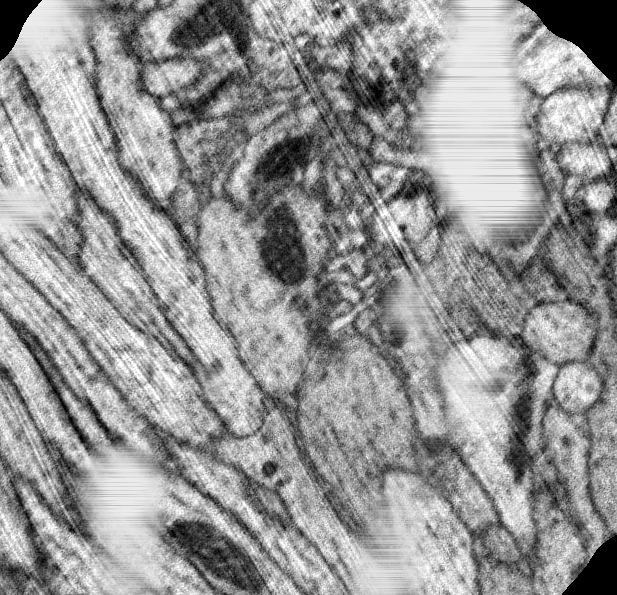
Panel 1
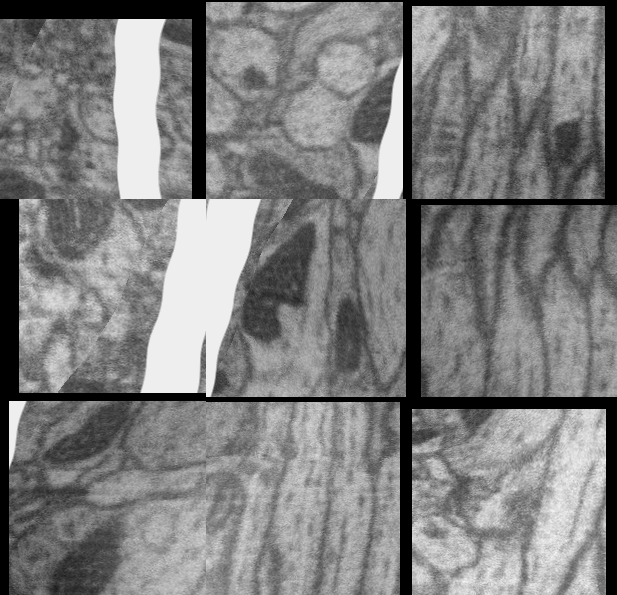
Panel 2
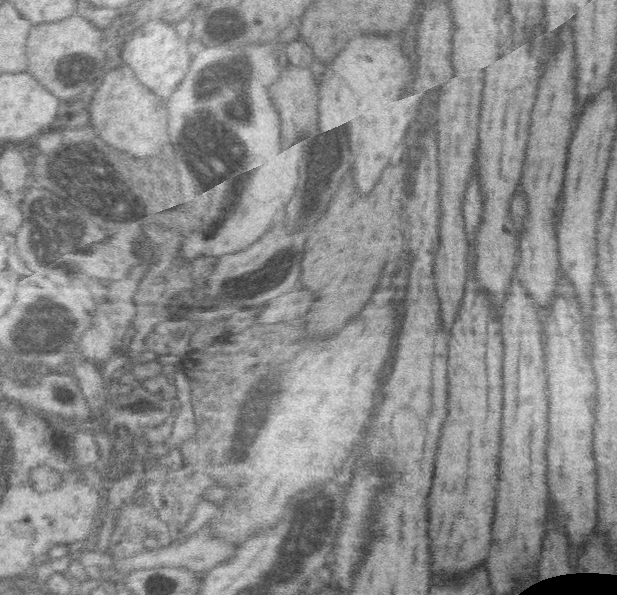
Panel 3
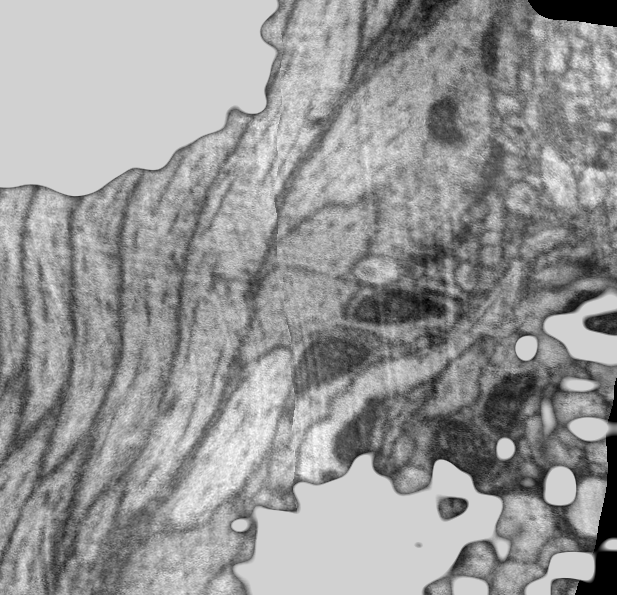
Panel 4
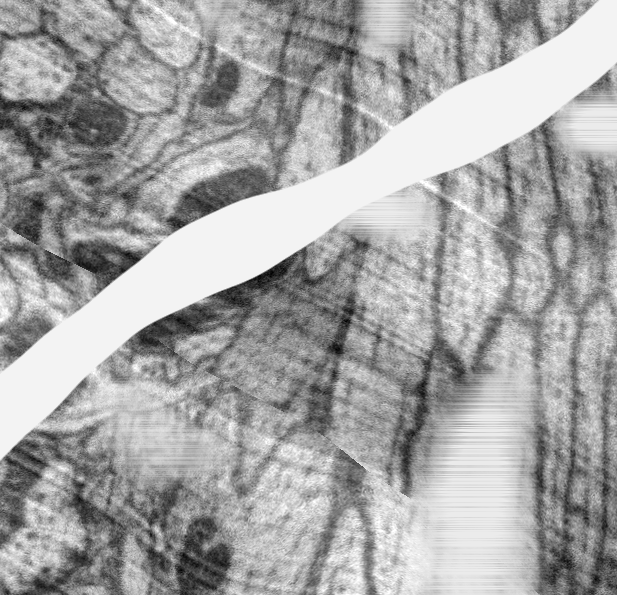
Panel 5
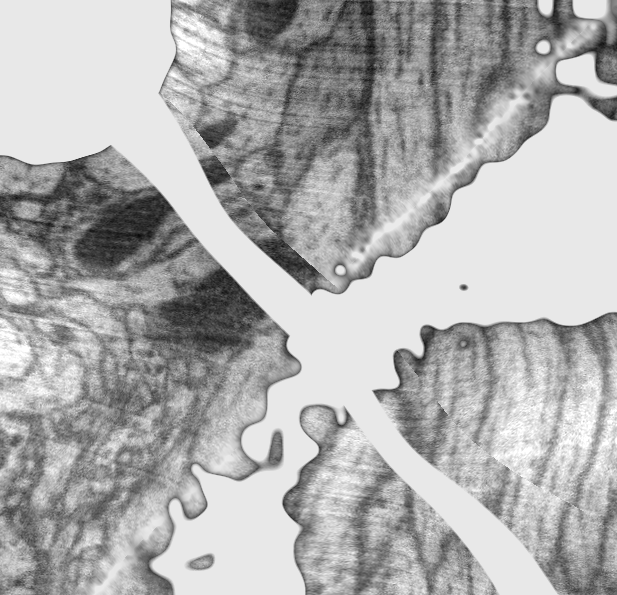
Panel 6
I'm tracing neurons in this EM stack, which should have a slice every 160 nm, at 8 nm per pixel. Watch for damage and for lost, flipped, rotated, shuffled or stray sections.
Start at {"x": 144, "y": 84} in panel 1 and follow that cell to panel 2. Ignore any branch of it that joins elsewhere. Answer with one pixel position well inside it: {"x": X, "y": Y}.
{"x": 434, "y": 536}

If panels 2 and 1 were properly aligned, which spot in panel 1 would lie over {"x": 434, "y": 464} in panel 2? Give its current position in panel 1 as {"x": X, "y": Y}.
{"x": 263, "y": 121}

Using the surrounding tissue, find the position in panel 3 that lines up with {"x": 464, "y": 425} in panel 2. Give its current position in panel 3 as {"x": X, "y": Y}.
{"x": 244, "y": 404}

